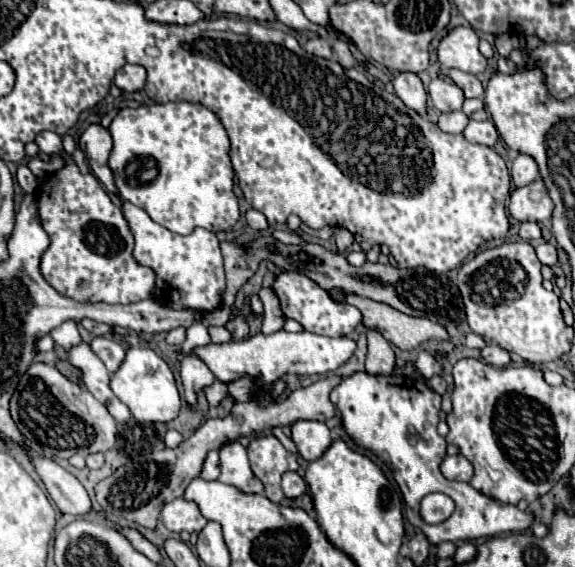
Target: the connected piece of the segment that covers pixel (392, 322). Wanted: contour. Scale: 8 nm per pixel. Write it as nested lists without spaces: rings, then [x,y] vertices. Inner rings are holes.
[[[348,294],[346,302],[362,312],[366,328],[380,330],[384,338],[400,350],[414,350],[426,340],[450,340],[446,328],[430,322],[428,318],[406,316],[388,304],[380,304],[356,294]]]

